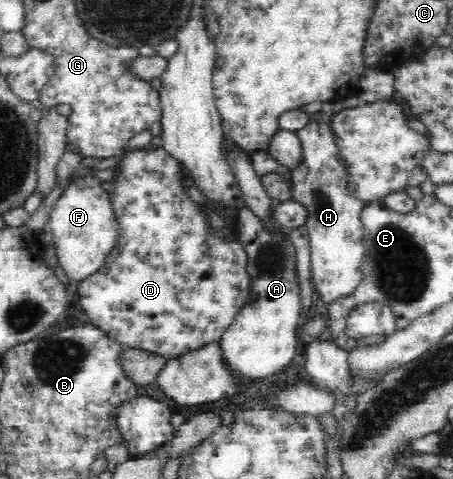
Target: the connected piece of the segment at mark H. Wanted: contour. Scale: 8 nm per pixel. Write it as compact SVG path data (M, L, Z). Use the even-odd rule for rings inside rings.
M310 120L304 129L297 132L297 136L302 144L302 165L290 173L290 189L293 200L302 204L308 211L306 229L312 252L310 255L311 283L316 289L318 297L322 299L322 303L329 306L352 295L361 284L363 278L361 265L366 251L363 245L363 226L360 213L365 205L346 193L345 173L340 165L340 158L328 123L324 123L324 120L319 122Z

